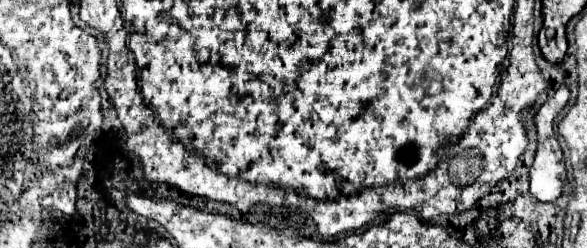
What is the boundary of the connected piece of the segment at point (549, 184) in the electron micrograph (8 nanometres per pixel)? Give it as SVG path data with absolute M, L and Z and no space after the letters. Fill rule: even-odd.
M562 84L554 96L542 104L534 116L534 124L538 128L538 150L536 150L536 158L534 158L534 164L530 166L530 192L536 200L540 202L552 202L556 200L560 194L562 194L562 186L564 186L564 178L566 178L566 168L564 168L564 156L562 156L562 150L560 150L560 144L554 136L554 130L552 130L552 122L554 118L558 116L558 112L566 106L570 98L570 90L566 84Z

